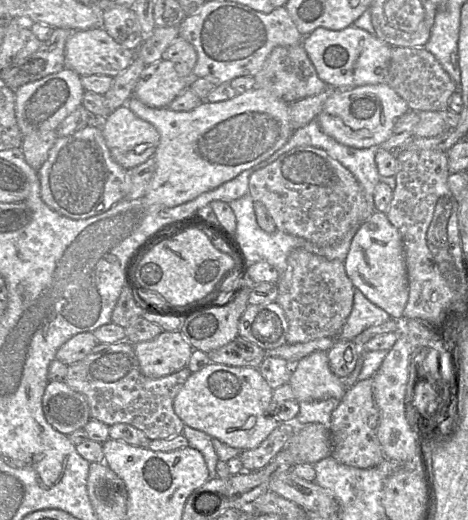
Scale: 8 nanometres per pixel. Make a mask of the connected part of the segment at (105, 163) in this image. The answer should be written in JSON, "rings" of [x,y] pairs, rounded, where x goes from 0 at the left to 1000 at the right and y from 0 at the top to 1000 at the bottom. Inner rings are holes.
{"rings":[[[188,240],[154,260],[124,263],[79,335],[94,390],[152,421],[222,410],[271,373],[271,325],[237,302],[214,240]]]}

